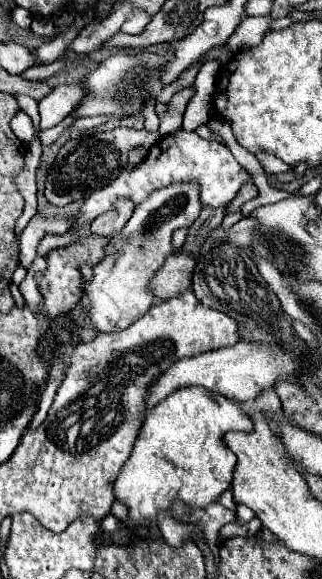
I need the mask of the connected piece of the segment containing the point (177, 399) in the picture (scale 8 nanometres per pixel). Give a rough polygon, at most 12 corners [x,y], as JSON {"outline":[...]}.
{"outline":[[185,386],[157,402],[115,480],[139,526],[231,486],[239,402]]}

